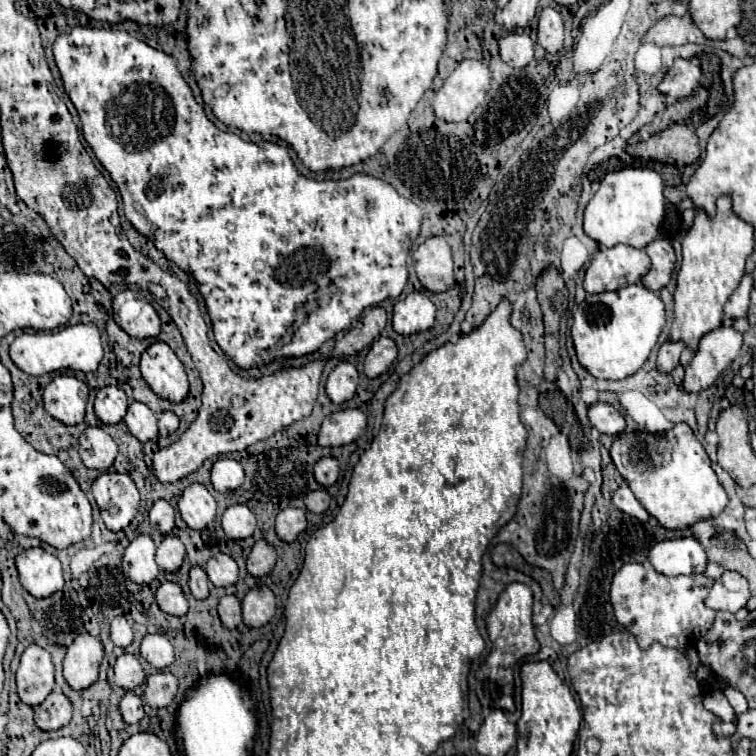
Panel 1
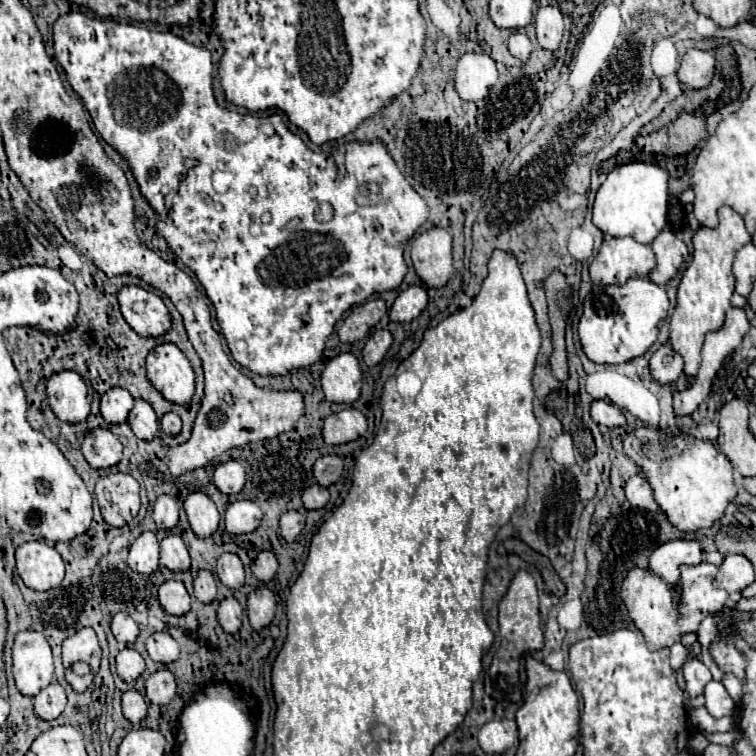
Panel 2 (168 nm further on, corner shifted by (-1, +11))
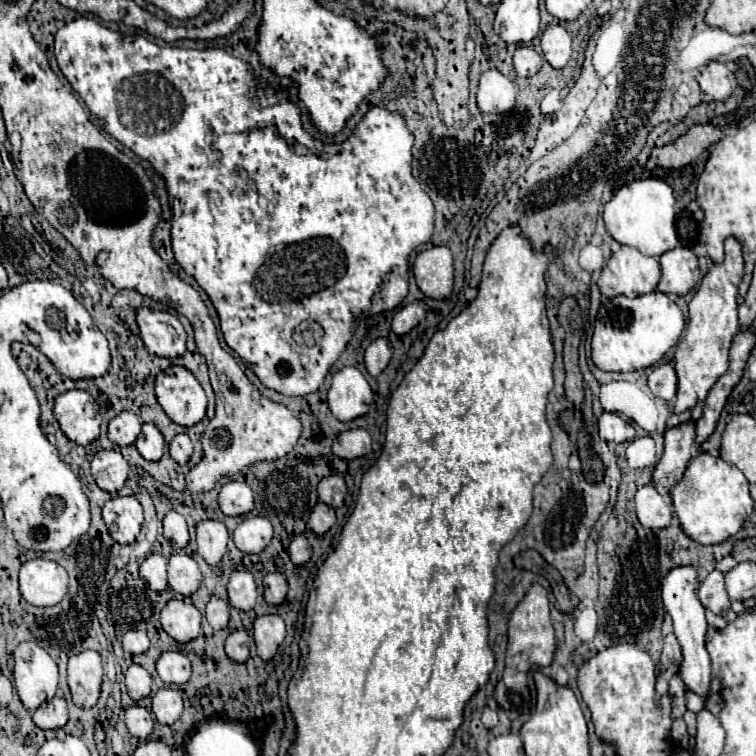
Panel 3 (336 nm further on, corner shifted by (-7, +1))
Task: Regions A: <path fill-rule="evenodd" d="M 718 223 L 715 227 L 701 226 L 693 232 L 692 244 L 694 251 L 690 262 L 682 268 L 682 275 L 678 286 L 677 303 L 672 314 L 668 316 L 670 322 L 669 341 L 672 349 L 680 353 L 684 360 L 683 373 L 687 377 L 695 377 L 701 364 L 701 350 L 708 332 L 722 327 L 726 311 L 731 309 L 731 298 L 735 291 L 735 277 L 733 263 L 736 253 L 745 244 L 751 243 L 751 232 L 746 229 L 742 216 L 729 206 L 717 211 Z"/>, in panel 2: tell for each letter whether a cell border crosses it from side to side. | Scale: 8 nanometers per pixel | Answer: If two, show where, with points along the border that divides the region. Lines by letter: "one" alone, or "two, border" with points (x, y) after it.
A: one

